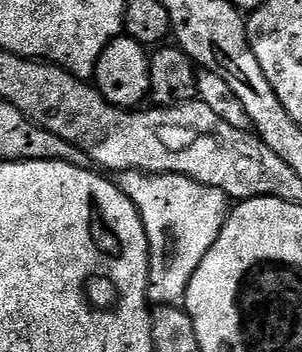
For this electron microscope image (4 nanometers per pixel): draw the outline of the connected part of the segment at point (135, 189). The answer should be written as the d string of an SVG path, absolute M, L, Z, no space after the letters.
M119 172L116 183L136 206L148 234L150 285L146 291L147 301L154 306L181 305L192 274L196 274L204 254L212 250L226 224L227 196L218 188L206 188L192 178L171 172L163 176L152 176L149 172Z

